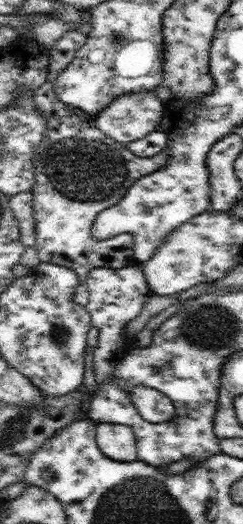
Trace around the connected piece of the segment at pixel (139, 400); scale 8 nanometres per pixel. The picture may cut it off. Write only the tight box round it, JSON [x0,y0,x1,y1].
[125,386,175,423]

